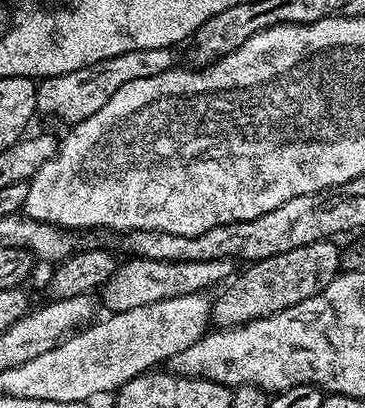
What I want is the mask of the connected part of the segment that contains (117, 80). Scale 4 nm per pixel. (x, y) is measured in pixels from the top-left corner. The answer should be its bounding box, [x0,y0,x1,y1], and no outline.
[36,47,177,124]

